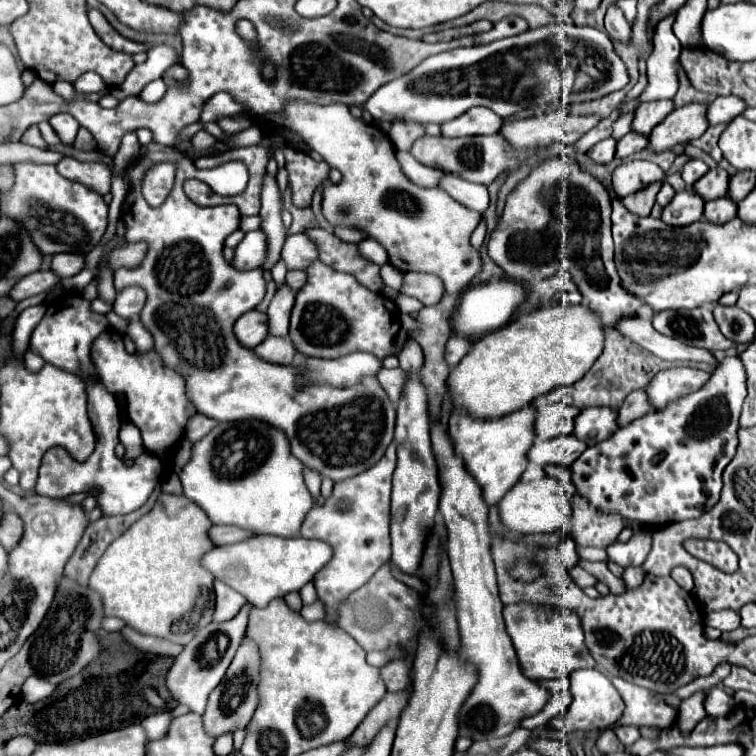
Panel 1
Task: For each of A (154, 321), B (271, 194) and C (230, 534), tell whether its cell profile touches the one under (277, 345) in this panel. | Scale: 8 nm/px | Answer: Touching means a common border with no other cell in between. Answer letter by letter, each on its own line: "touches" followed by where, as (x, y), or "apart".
A: touches (266, 359)
B: apart
C: apart

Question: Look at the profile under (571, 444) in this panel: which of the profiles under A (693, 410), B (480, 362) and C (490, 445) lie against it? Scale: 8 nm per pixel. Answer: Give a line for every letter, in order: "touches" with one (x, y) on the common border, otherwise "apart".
A: touches (579, 455)
B: apart
C: touches (528, 452)

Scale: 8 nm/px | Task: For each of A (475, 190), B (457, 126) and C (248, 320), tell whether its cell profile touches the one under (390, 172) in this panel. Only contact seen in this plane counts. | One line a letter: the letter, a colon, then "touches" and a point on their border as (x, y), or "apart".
A: touches (458, 201)
B: apart
C: apart

